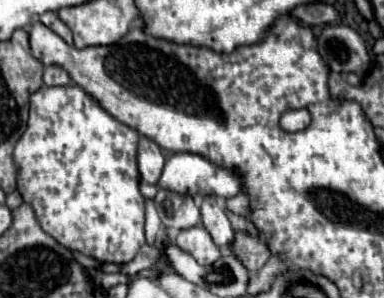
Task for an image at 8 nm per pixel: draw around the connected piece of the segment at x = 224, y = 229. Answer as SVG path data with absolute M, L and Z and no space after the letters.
M205 195L201 201L201 219L203 227L211 233L213 241L219 247L229 247L233 241L233 229L229 225L225 205L215 195Z

